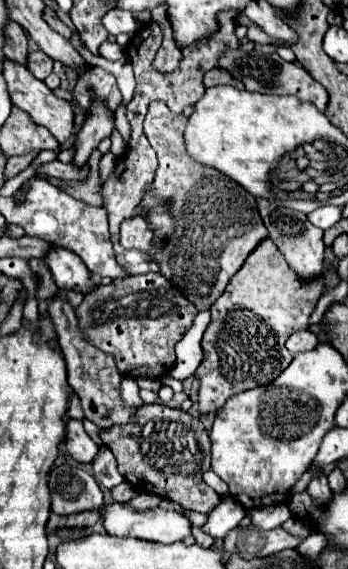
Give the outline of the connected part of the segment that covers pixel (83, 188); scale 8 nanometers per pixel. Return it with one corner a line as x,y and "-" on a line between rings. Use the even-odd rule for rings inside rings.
95,149
89,160
88,164
90,172
86,179
82,182
66,181
58,182
58,186
62,186
70,196
86,202
86,204
94,204
94,206
104,206
104,198
102,198
102,182
100,182
99,162
102,153

